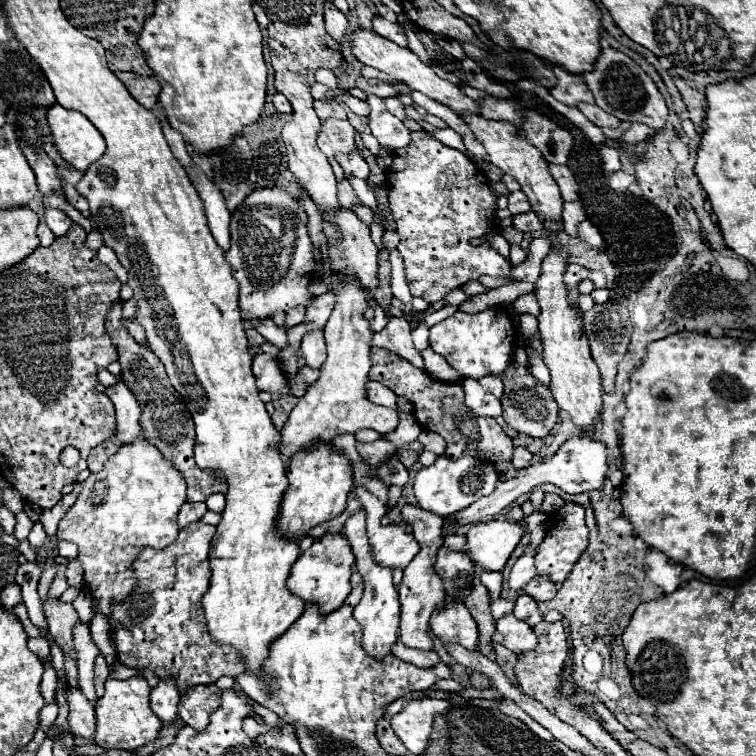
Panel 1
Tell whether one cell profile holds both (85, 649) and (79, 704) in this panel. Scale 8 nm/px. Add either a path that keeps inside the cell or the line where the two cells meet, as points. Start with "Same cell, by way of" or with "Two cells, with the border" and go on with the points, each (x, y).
Two cells, with the border (78, 686), (79, 689), (88, 697), (88, 700), (90, 700), (90, 702), (92, 702), (93, 705), (95, 705)

